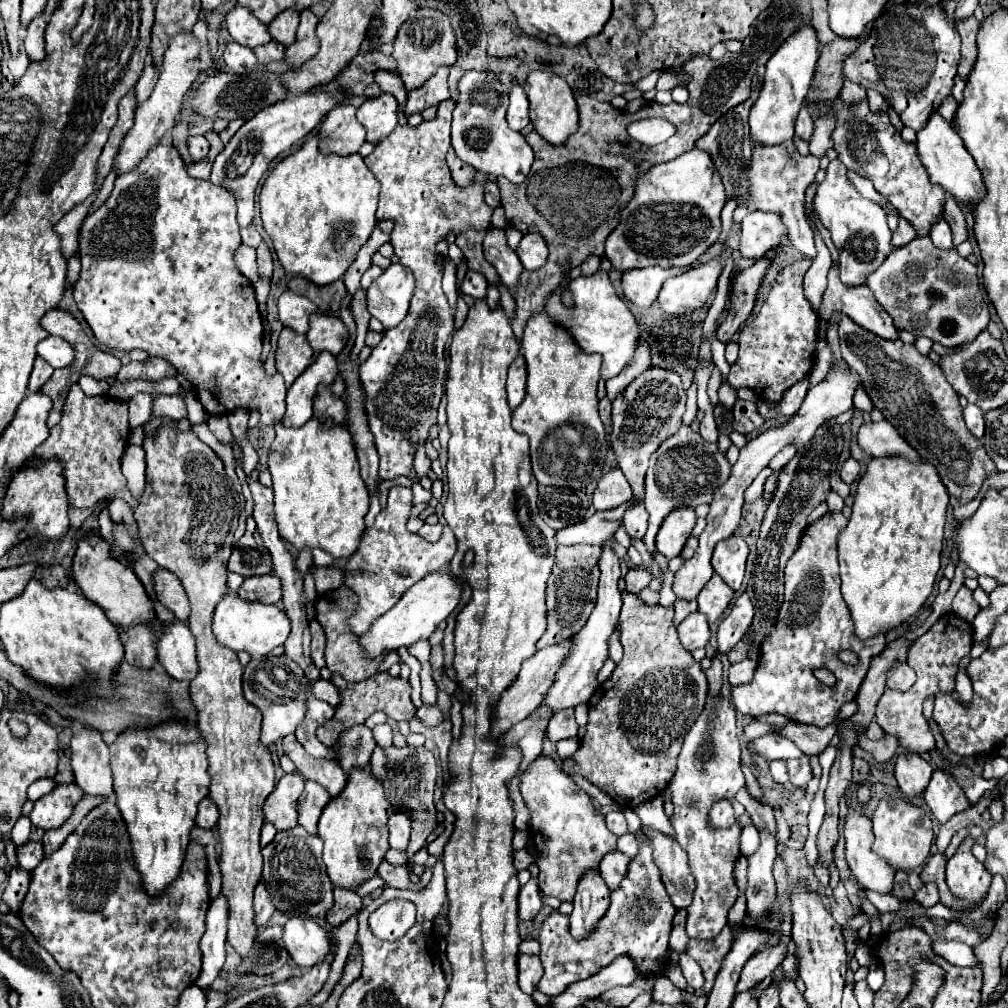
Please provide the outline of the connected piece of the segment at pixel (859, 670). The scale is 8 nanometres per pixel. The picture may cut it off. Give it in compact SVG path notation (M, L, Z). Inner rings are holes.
M826 513L804 529L800 545L784 569L784 603L772 635L760 647L754 679L748 685L732 689L732 703L736 711L750 717L780 713L790 721L826 727L834 721L840 707L856 697L870 667L870 659L884 651L884 635L876 635L868 641L854 637L852 619L840 595L836 537L846 523L848 519L842 513ZM842 649L852 649L858 655L858 663L844 665L836 657L836 653ZM820 667L834 673L836 685L828 687L814 677L814 669Z

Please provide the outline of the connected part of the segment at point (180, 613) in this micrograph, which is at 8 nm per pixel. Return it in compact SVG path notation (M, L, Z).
M156 569L152 575L154 581L154 593L156 599L170 609L180 621L188 621L188 613L190 613L190 605L188 605L188 597L178 581L176 575L168 573L166 569Z

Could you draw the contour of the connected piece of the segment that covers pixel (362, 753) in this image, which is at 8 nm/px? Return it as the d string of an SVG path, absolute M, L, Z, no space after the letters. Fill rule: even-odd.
M360 725L344 731L338 743L330 749L336 753L336 761L342 765L342 769L350 773L354 767L368 767L374 747L376 743L372 731L366 725Z

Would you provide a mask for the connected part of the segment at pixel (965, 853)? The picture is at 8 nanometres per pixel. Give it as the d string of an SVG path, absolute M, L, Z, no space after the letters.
M964 839L946 863L946 885L956 899L968 903L982 903L990 889L992 875L984 869L984 865L972 855L972 839Z

